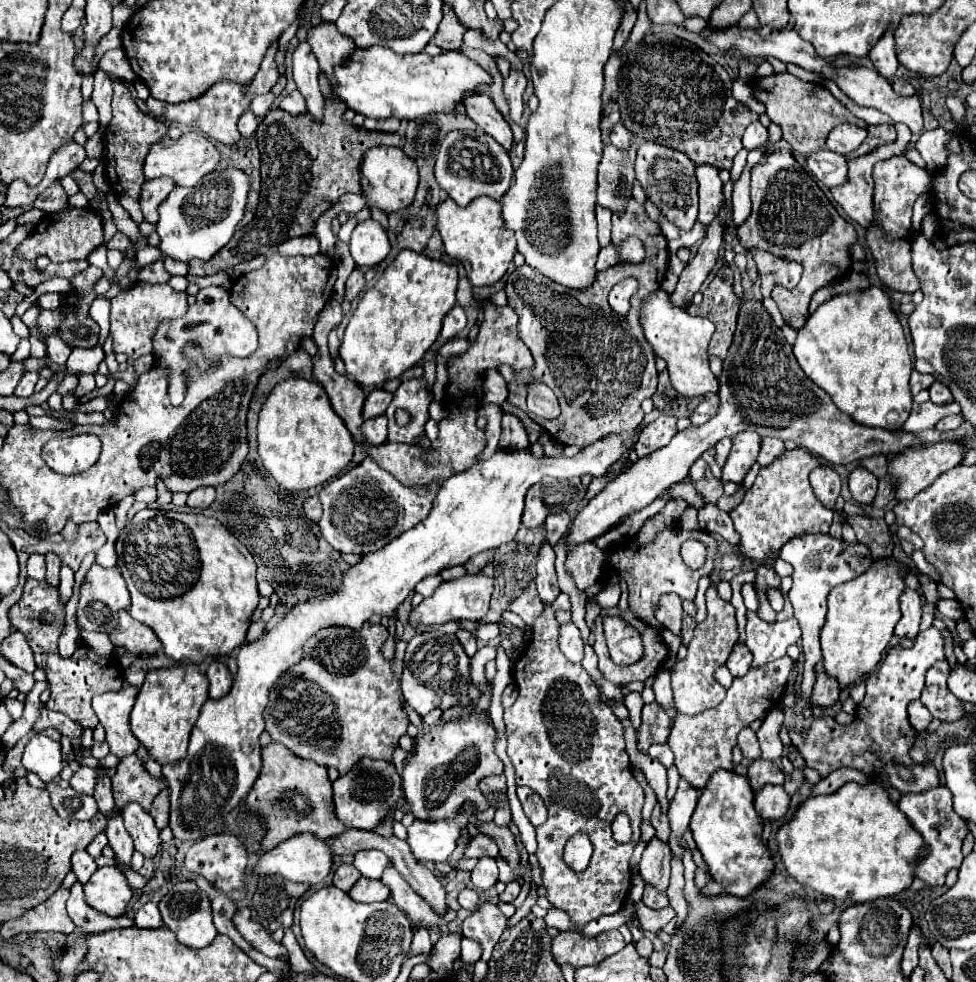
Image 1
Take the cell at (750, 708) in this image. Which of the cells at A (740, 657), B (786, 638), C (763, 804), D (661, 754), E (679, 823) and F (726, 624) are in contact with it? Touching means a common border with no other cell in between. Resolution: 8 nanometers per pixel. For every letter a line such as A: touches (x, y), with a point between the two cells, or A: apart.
A: touches (745, 674)
B: touches (769, 662)
C: apart
D: touches (672, 752)
E: touches (689, 782)
F: touches (704, 710)

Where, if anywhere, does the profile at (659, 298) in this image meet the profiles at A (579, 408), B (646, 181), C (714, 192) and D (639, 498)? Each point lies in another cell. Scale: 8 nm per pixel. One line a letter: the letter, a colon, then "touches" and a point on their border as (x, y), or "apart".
A: touches (641, 326)
B: apart
C: apart
D: touches (719, 384)

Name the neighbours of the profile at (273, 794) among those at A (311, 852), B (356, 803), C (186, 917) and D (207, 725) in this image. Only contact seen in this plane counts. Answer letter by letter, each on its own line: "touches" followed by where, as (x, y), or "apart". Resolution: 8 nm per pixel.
A: touches (296, 835)
B: touches (334, 808)
C: apart
D: touches (257, 776)

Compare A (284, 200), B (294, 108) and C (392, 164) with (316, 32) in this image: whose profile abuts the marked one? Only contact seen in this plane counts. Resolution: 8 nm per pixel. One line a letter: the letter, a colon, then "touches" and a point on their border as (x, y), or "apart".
A: touches (326, 76)
B: apart
C: apart

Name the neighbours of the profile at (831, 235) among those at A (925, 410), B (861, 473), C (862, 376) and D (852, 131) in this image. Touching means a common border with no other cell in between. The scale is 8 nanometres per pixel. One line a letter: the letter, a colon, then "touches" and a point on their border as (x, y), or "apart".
A: apart
B: apart
C: touches (804, 323)
D: apart

